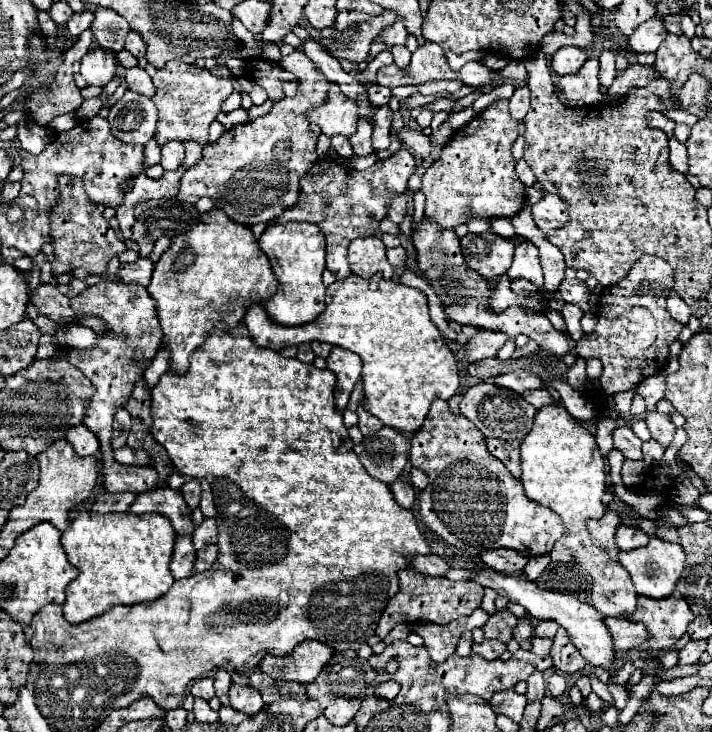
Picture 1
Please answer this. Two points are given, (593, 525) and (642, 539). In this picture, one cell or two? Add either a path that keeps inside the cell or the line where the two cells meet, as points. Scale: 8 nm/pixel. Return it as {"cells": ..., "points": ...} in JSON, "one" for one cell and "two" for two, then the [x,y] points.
{"cells":"two","points":[[619,551],[615,535],[617,529],[623,523]]}

